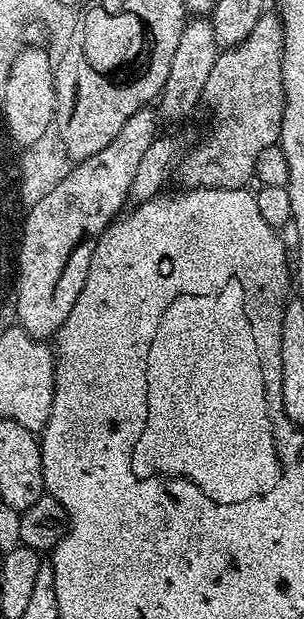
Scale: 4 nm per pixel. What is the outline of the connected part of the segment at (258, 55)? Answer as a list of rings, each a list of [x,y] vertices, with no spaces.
[[[263,16],[251,32],[237,46],[218,53],[203,87],[201,102],[209,109],[209,122],[213,127],[175,163],[175,176],[185,190],[239,190],[248,187],[253,178],[255,159],[263,148],[278,145],[281,137],[281,112],[285,107],[285,94],[281,91],[281,53],[285,51],[285,37],[281,31],[280,17]]]

